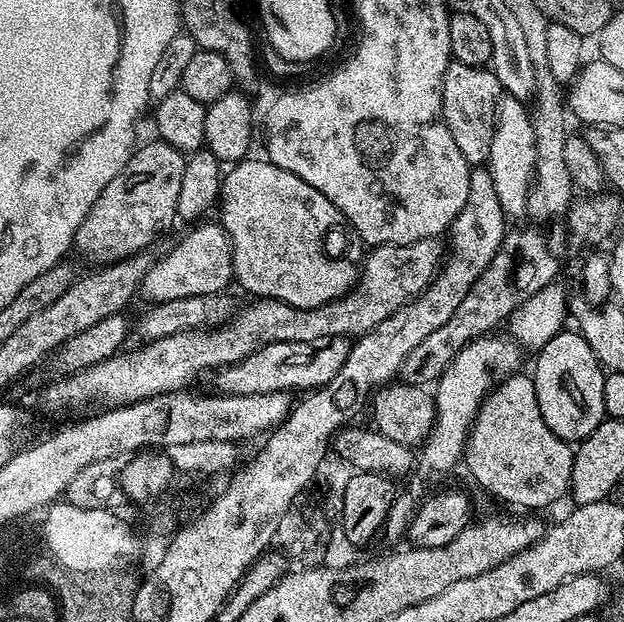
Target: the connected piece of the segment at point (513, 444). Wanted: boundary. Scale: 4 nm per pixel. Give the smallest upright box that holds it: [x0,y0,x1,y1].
[463,371,574,511]

